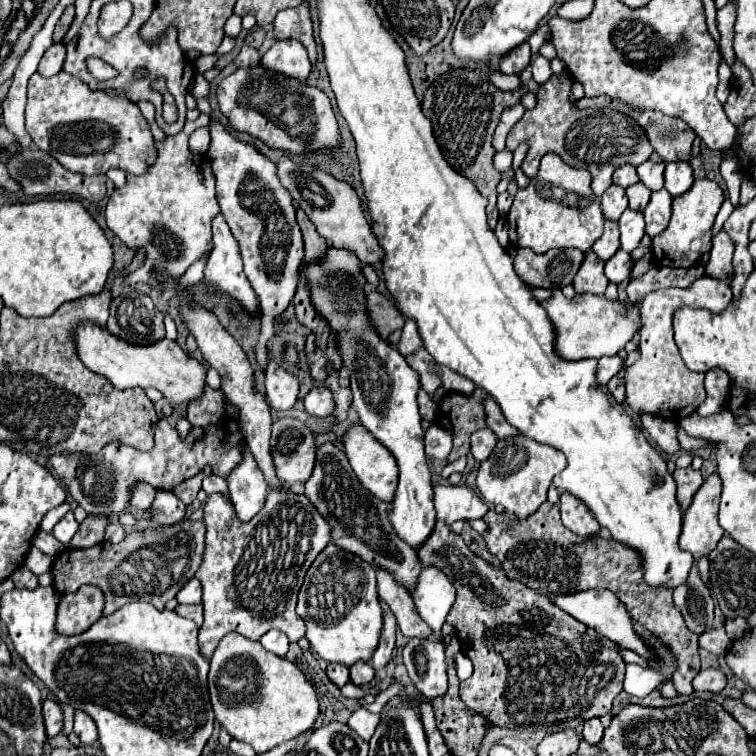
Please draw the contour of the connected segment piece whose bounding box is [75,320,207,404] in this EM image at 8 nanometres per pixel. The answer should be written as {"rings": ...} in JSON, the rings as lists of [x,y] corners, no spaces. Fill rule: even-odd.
{"rings":[[[79,322],[75,328],[75,352],[79,360],[89,366],[95,374],[105,376],[111,386],[117,390],[127,390],[127,388],[157,388],[169,404],[179,404],[179,402],[191,402],[203,394],[205,386],[205,368],[193,360],[189,354],[185,354],[177,342],[171,342],[163,338],[161,342],[147,344],[147,346],[137,346],[131,344],[115,334],[111,334],[107,328],[101,328],[97,322]]]}

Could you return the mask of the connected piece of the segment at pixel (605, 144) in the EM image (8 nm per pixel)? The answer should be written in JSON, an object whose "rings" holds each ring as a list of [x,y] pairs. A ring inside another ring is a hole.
{"rings":[[[553,74],[537,92],[537,104],[533,110],[525,110],[523,118],[511,128],[507,136],[507,148],[515,150],[521,142],[529,142],[529,152],[521,164],[523,172],[533,178],[539,170],[539,162],[547,152],[559,154],[567,164],[585,168],[593,176],[593,192],[599,196],[611,184],[611,174],[627,164],[643,164],[653,154],[645,130],[627,114],[617,110],[579,110],[571,102],[571,74]]]}

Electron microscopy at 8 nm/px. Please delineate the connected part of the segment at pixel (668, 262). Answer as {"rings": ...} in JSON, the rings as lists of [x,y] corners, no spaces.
{"rings":[[[709,178],[695,180],[693,186],[673,198],[673,214],[667,224],[667,228],[653,238],[653,258],[655,264],[659,266],[679,266],[679,268],[689,268],[699,262],[703,254],[711,250],[711,228],[715,222],[715,216],[723,204],[725,196],[723,190],[717,182]]]}

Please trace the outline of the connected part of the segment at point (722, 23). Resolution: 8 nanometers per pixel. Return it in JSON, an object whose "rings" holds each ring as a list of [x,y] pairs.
{"rings":[[[733,2],[717,10],[717,28],[721,34],[721,54],[729,66],[733,66],[733,58],[735,58],[735,52],[733,52],[733,24],[735,24],[735,14],[737,14],[735,10],[737,6]]]}

